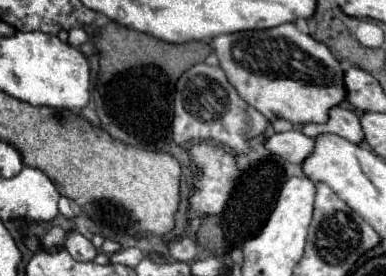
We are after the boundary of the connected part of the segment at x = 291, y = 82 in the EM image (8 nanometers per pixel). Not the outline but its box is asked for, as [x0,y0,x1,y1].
[211,23,345,125]

